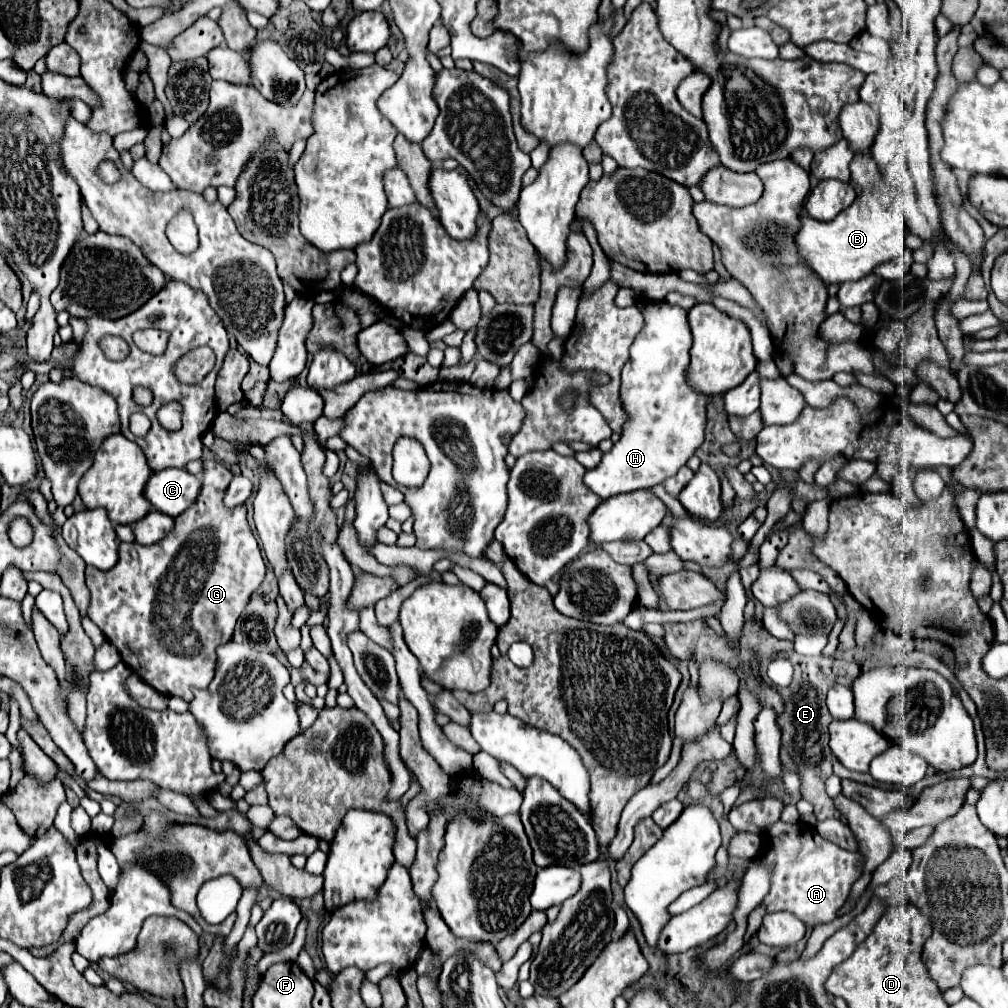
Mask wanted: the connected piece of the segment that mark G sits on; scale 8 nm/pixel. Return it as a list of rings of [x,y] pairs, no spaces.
[[[204,459],[202,463],[200,495],[176,517],[174,529],[164,539],[154,545],[120,543],[118,563],[110,571],[86,567],[86,585],[90,589],[88,617],[100,627],[104,637],[118,647],[122,661],[140,679],[162,695],[176,695],[184,701],[194,697],[192,687],[206,689],[210,685],[216,667],[216,647],[230,641],[240,613],[266,575],[260,547],[246,521],[246,507],[222,507],[222,495],[232,473],[212,459]]]

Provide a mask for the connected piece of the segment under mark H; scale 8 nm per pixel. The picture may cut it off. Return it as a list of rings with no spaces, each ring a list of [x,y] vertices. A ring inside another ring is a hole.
[[[640,301],[638,307],[646,325],[630,347],[630,363],[622,369],[622,403],[628,413],[628,423],[620,441],[584,475],[584,483],[602,499],[652,489],[686,465],[704,441],[708,397],[692,391],[686,381],[688,351],[692,345],[686,323],[688,313],[666,301]]]

